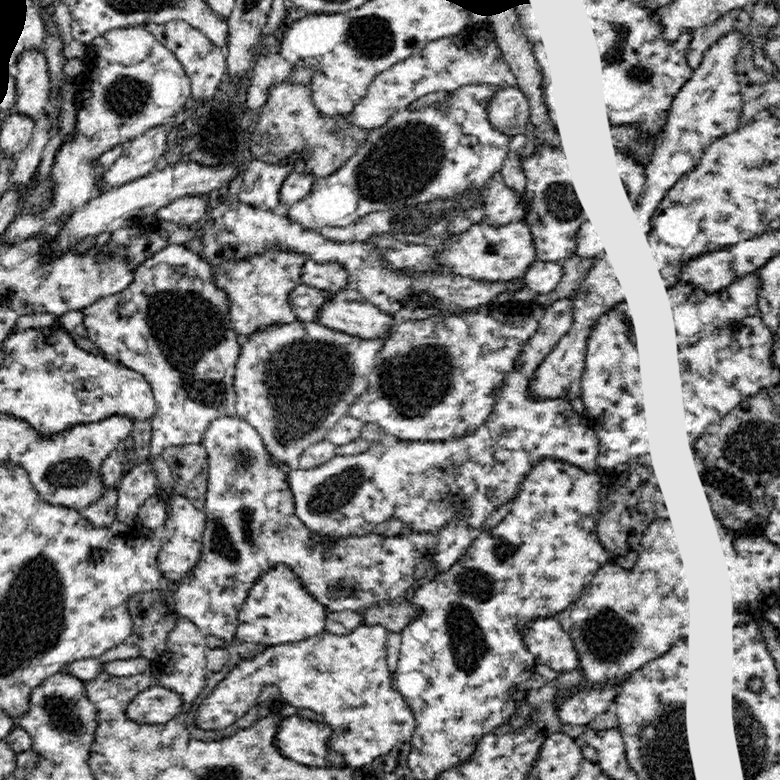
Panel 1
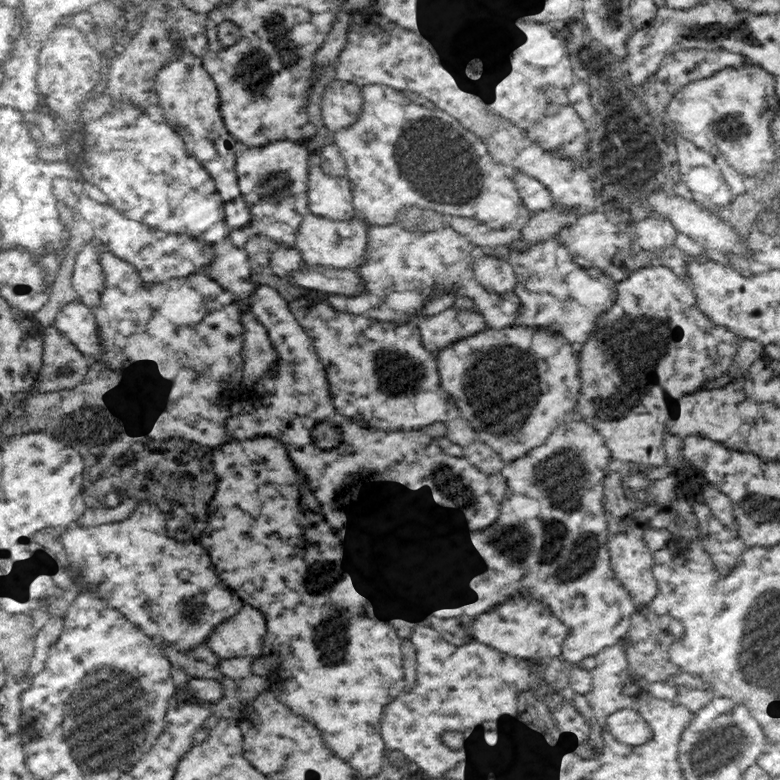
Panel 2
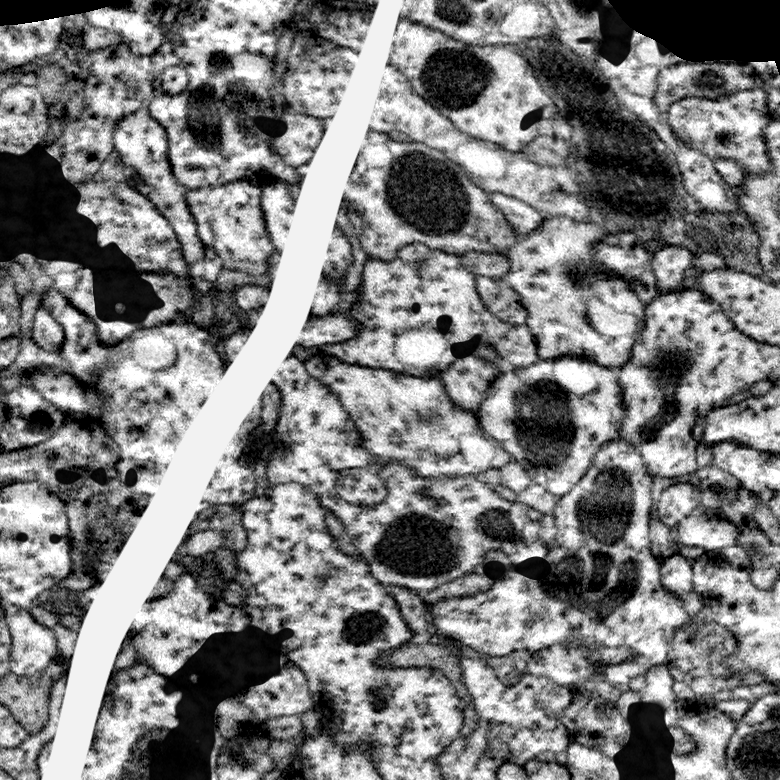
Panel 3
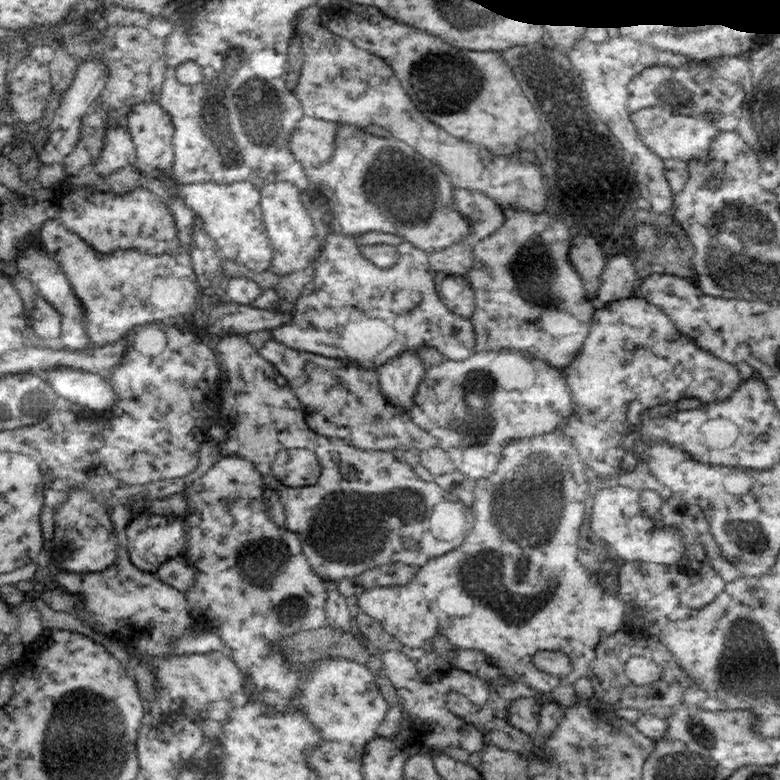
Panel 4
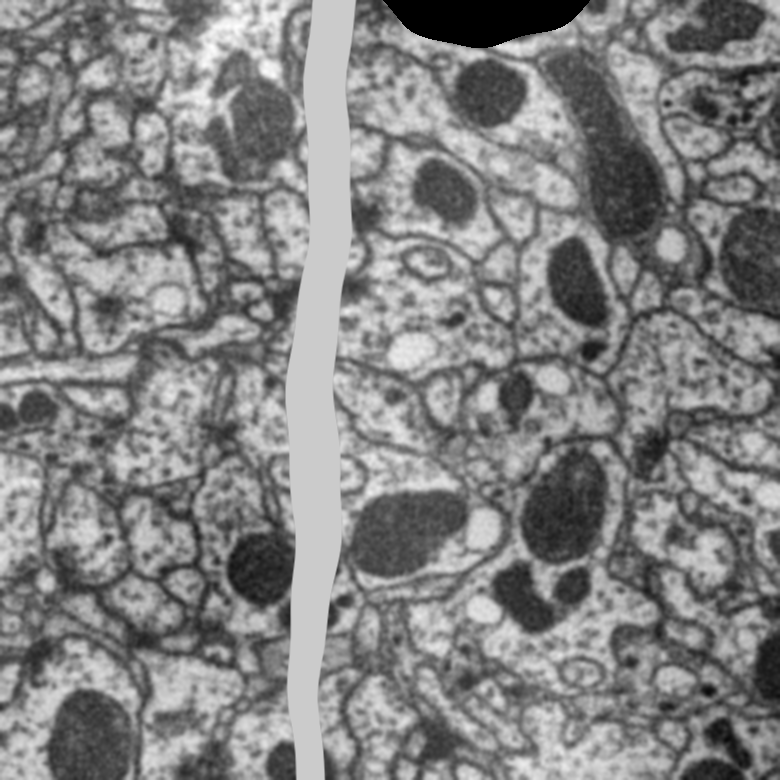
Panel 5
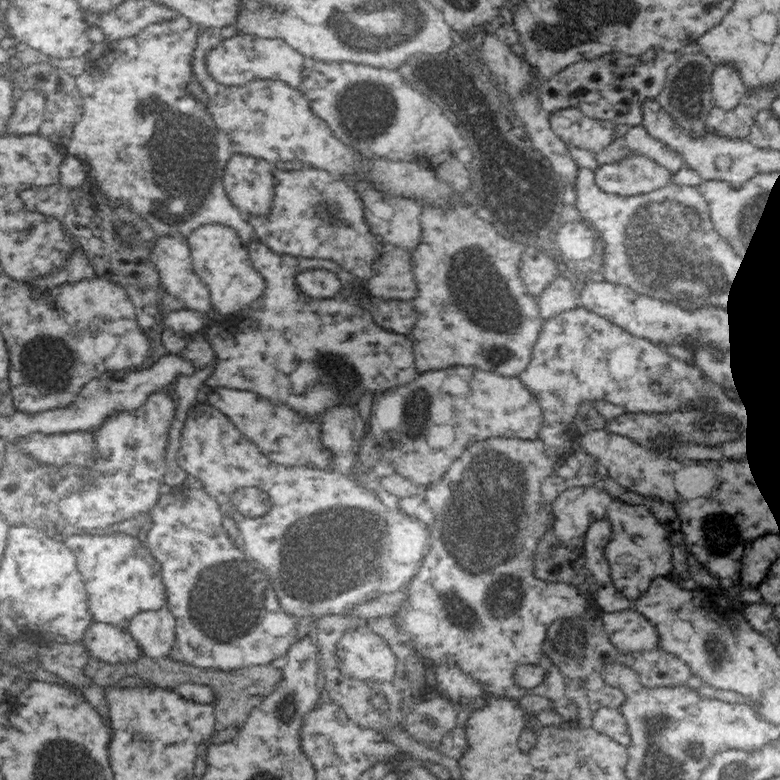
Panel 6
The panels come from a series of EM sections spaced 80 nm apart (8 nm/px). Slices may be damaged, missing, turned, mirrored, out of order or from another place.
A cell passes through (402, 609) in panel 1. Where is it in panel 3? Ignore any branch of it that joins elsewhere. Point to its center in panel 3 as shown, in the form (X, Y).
(431, 656)

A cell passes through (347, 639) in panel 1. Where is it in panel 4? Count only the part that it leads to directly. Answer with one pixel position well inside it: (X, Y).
(428, 727)

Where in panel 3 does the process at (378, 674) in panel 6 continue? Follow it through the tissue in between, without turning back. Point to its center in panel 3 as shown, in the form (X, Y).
(597, 582)

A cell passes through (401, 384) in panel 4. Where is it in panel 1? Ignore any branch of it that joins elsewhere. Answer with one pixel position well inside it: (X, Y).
(360, 320)

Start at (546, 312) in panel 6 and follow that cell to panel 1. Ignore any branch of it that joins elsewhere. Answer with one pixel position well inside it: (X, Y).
(185, 211)

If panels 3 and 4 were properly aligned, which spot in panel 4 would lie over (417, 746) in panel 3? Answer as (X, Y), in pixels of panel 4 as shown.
(337, 734)

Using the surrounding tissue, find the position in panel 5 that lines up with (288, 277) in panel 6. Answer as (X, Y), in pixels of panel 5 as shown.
(398, 254)

